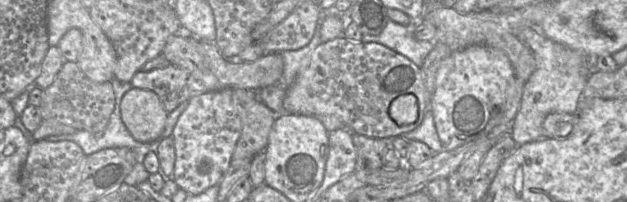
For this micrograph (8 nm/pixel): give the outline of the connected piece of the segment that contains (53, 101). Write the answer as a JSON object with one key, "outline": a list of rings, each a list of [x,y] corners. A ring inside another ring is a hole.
{"outline":[[[66,61],[53,83],[42,93],[38,111],[44,121],[55,120],[76,130],[102,133],[115,107],[115,95],[111,81],[94,82],[79,68],[77,62]]]}

